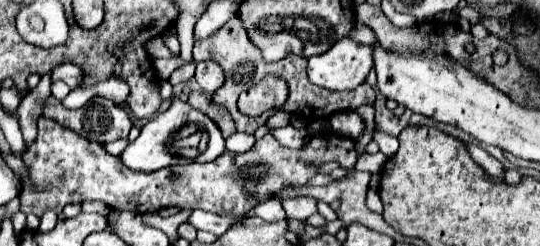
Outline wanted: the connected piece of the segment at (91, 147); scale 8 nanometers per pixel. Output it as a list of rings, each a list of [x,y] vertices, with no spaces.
[[[38,119],[38,137],[24,153],[24,165],[36,187],[22,187],[20,211],[42,217],[46,211],[60,215],[66,203],[80,203],[96,199],[116,211],[156,213],[164,207],[176,205],[180,209],[204,209],[224,217],[248,215],[258,203],[282,193],[282,189],[300,189],[314,175],[318,167],[328,161],[338,161],[342,167],[354,167],[358,159],[356,141],[338,133],[318,133],[310,137],[300,149],[284,147],[272,133],[266,133],[246,153],[224,151],[212,163],[188,163],[180,167],[166,167],[154,173],[130,173],[118,165],[118,157],[106,153],[98,143],[92,143],[72,129],[66,129],[52,119]]]

